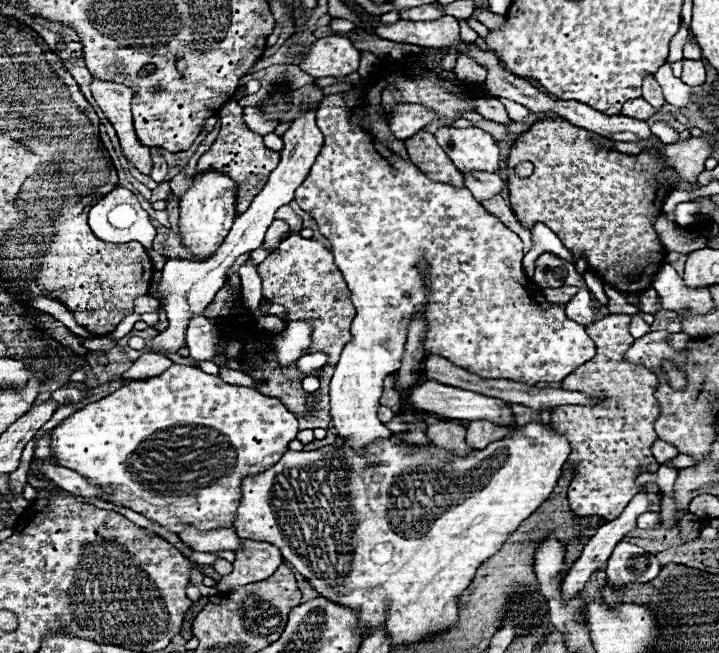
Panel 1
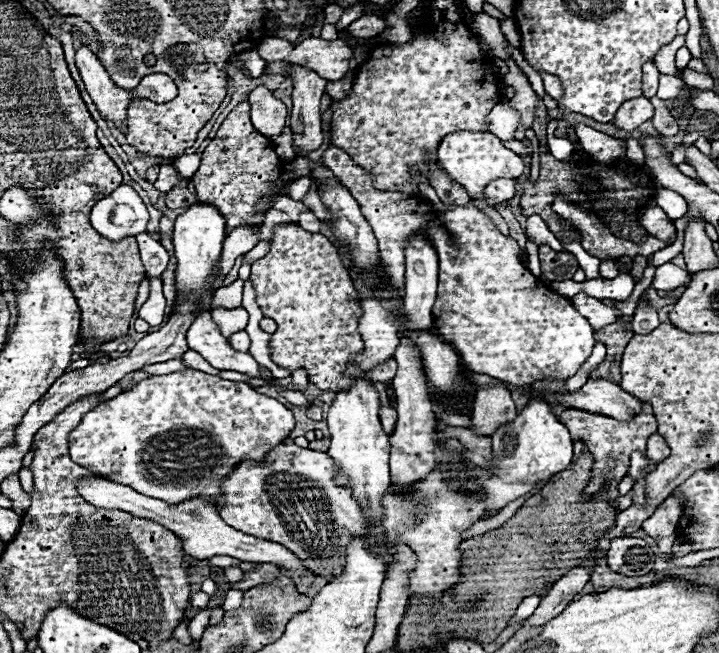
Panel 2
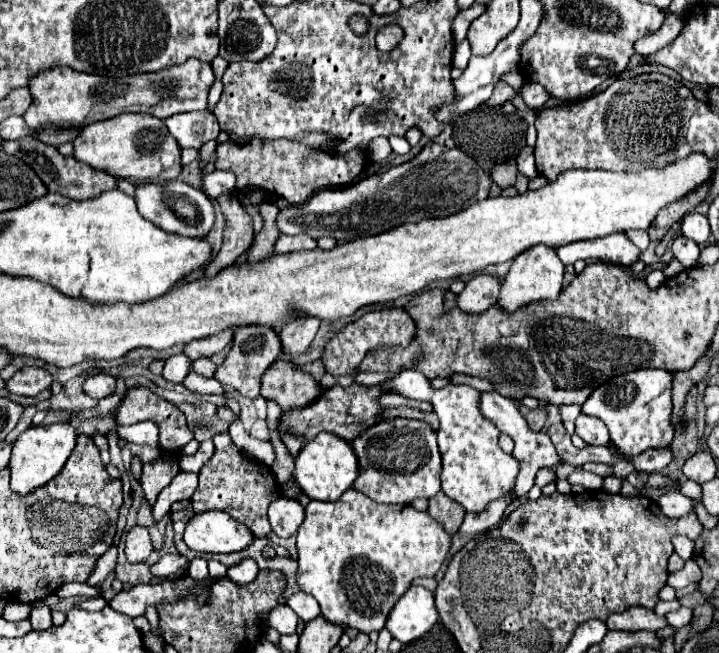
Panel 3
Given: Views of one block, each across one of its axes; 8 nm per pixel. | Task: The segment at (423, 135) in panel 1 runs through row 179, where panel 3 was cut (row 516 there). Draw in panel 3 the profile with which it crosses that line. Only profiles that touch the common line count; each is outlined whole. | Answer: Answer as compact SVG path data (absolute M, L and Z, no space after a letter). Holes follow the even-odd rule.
M438 492L432 500L428 500L428 514L452 536L460 528L466 512L456 502L448 500L444 492Z

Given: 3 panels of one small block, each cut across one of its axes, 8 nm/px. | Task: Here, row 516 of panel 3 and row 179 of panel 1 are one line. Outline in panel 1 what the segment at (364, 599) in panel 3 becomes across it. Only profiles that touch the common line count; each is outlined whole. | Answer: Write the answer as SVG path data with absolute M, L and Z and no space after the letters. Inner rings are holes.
M338 92L338 94L328 94L322 98L320 108L316 110L316 122L318 128L324 132L324 146L314 162L314 166L310 168L310 174L306 176L306 180L300 184L300 188L294 194L294 200L300 204L300 208L304 212L308 212L318 228L320 234L326 236L332 244L332 254L334 254L334 262L340 268L352 296L352 304L356 308L356 318L352 320L350 332L352 332L352 340L344 346L342 356L336 364L336 372L332 376L330 382L330 416L334 422L334 428L338 430L338 436L346 438L352 448L360 450L364 448L364 444L384 438L388 434L392 434L380 420L378 420L378 406L380 406L380 396L382 396L382 380L388 374L394 374L400 366L402 366L402 356L404 356L404 346L406 346L406 336L408 336L408 322L412 320L412 316L416 316L422 310L422 318L426 320L426 340L424 340L424 350L426 354L438 354L444 356L446 360L450 360L452 364L480 376L480 378L504 378L504 380L516 380L528 386L534 386L538 382L560 382L564 380L564 376L572 374L580 364L586 364L588 360L594 358L596 354L596 346L590 340L590 336L584 332L582 324L572 322L570 318L564 316L564 308L552 306L546 302L542 288L538 288L524 272L522 272L522 240L518 238L518 234L514 234L512 230L508 230L496 216L492 216L490 212L486 212L482 208L482 204L470 194L468 188L454 188L450 184L442 184L442 182L434 182L430 180L420 168L416 168L412 162L396 156L392 152L390 146L386 146L380 138L364 132L362 128L358 128L356 124L350 122L352 110L346 106L344 102L346 92ZM418 262L426 262L428 264L428 274L420 274L418 272Z

